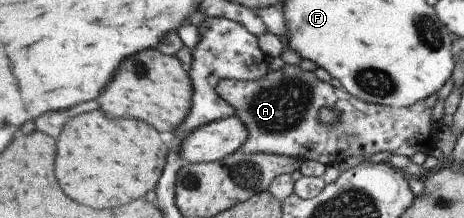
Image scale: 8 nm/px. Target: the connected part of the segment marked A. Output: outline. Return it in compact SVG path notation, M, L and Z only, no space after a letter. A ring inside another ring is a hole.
M285 64L278 71L270 71L263 81L223 80L217 87L218 92L235 107L236 116L247 125L249 139L240 149L243 153L275 153L275 155L287 155L297 157L301 161L321 161L329 165L331 161L331 135L333 135L333 161L347 161L349 157L369 157L375 153L392 153L393 155L405 155L413 159L418 153L433 151L437 133L442 131L440 122L431 120L431 110L423 101L417 101L409 107L393 107L383 104L371 103L354 95L345 88L333 88L331 83L323 83L317 79L315 73L303 71L300 65ZM321 109L335 109L341 111L341 123L335 121L331 125L321 123L319 113Z

